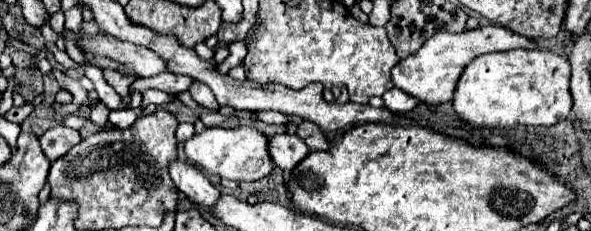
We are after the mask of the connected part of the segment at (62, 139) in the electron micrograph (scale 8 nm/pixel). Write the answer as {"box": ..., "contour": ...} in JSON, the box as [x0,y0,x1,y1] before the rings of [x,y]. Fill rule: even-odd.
{"box":[39,126,81,162],"contour":[[[53,126],[43,136],[39,136],[39,142],[41,142],[43,154],[51,162],[55,162],[67,150],[71,150],[71,146],[81,142],[81,136],[79,136],[77,130],[71,130],[71,128],[65,128],[65,126]]]}

